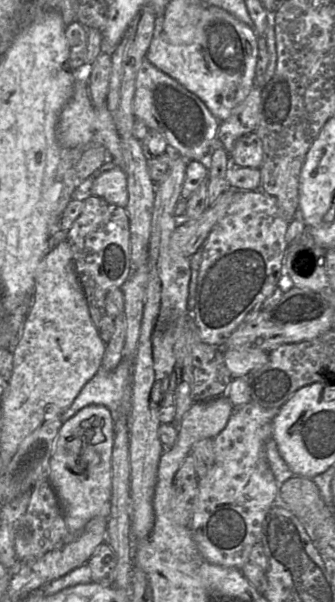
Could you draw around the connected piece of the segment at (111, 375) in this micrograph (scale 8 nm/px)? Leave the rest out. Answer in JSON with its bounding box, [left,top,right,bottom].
[61,358,132,433]

